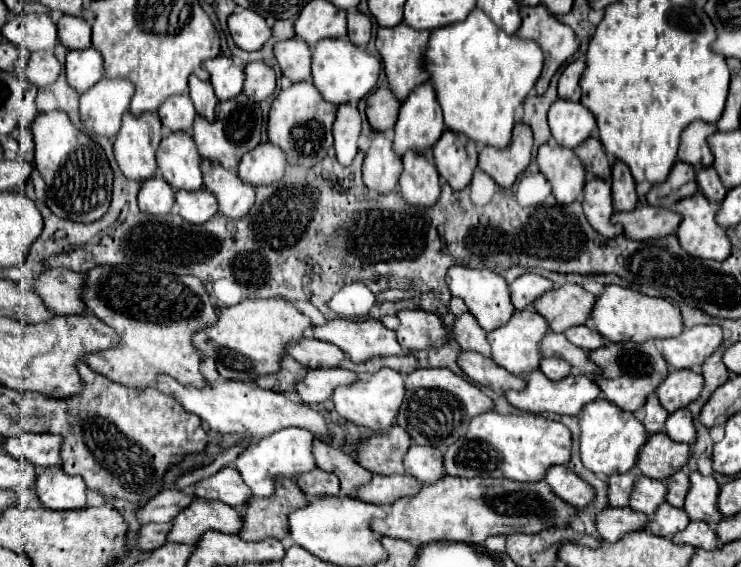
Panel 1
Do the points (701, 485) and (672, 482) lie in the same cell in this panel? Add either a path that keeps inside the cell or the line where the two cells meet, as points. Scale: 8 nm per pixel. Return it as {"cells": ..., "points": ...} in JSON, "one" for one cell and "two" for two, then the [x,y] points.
{"cells":"two","points":[[684,507],[685,497],[688,495],[689,485],[691,485],[689,473]]}

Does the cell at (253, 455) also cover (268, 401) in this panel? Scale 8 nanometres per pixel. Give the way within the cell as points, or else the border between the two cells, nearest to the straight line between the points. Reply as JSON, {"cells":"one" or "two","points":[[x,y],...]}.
{"cells":"two","points":[[253,442],[271,436],[274,432],[277,432],[278,430],[283,430],[284,428],[289,427],[303,428],[309,430],[315,436],[315,439]]}

